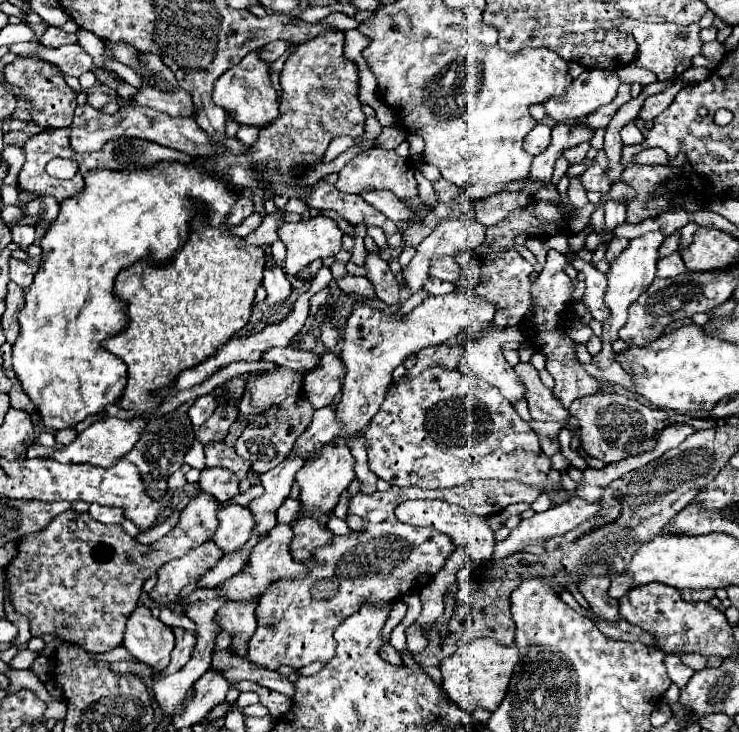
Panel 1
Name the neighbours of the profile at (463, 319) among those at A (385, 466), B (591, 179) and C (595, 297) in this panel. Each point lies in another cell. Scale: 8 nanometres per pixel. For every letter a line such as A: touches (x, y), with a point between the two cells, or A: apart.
A: touches (378, 407)
B: apart
C: apart

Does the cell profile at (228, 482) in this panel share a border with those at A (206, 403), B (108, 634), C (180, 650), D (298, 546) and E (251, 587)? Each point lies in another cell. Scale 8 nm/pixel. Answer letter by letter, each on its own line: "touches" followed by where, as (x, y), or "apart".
A: apart
B: touches (211, 495)
C: apart
D: apart
E: apart

